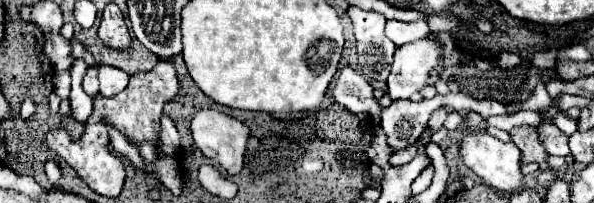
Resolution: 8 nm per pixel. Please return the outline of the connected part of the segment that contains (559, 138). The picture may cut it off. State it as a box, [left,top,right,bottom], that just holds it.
[539,124,570,157]

